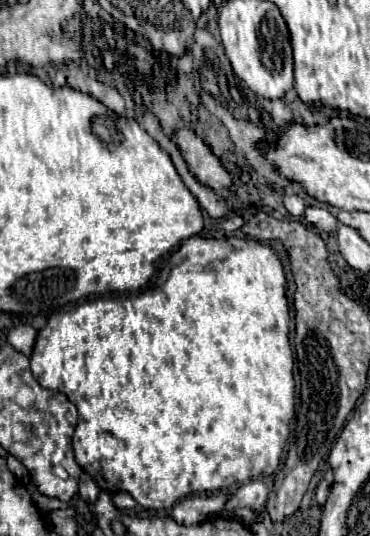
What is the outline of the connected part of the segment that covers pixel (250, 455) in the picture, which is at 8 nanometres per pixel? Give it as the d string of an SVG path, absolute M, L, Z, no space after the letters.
M190 237L184 239L180 249L170 257L168 265L160 271L152 289L138 295L100 297L86 301L66 313L56 313L48 319L44 331L38 331L34 353L30 357L36 381L52 391L64 393L78 407L78 425L72 437L72 447L78 465L98 483L102 491L130 493L148 511L172 509L176 501L192 493L228 489L242 485L246 479L268 477L280 465L280 455L290 435L290 421L294 417L294 357L290 347L290 311L286 299L286 273L280 257L264 243L238 237Z

